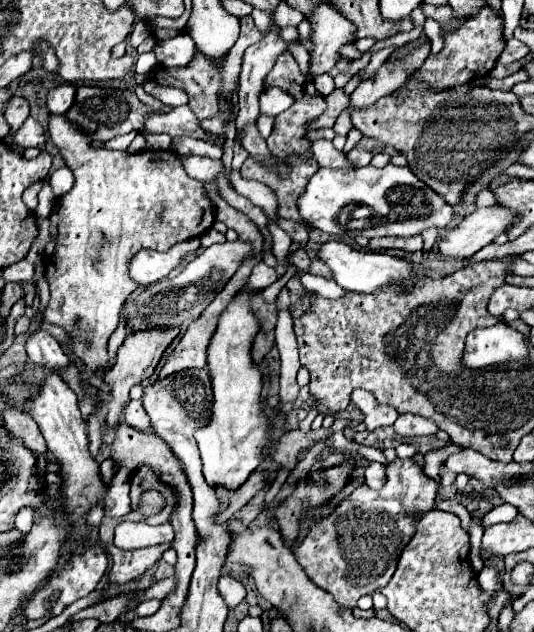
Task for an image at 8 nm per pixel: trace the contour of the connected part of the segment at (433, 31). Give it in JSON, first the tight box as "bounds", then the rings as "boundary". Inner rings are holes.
{"bounds":[424,18,443,54],"boundary":[[[427,18],[424,24],[424,34],[431,42],[431,54],[437,54],[443,48],[443,40],[440,34],[440,26],[438,22]]]}

